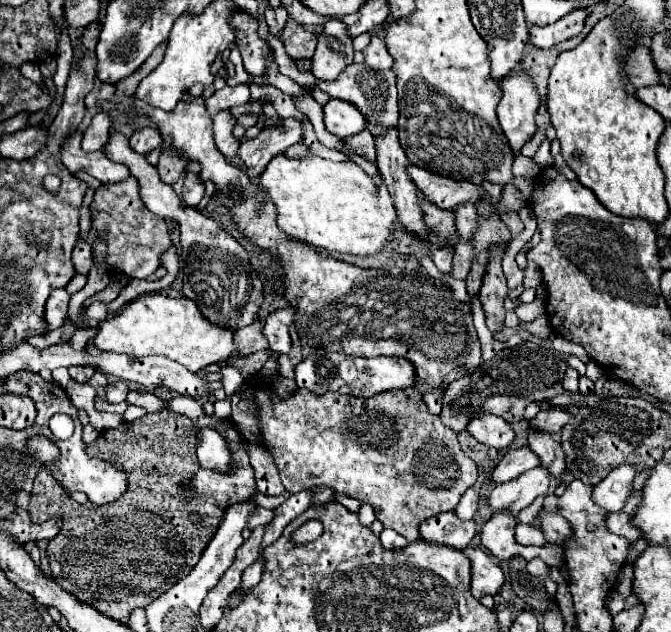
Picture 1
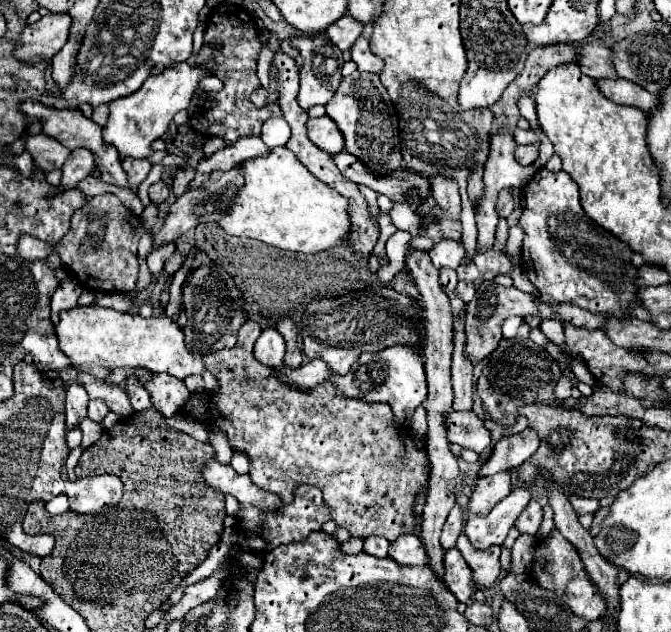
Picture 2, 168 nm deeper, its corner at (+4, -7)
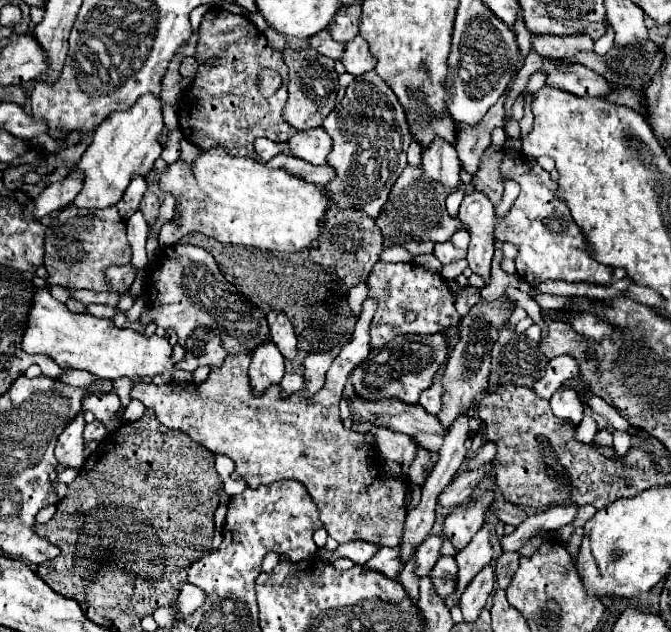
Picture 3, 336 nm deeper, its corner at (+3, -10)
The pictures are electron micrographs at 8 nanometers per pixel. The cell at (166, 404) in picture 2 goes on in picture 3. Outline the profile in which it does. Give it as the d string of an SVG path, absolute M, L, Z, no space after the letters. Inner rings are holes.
M373 297L365 299L363 311L361 311L355 331L353 331L353 341L341 349L337 359L333 359L333 363L327 371L325 385L315 395L303 397L307 393L301 389L301 391L293 393L291 397L283 397L279 385L271 385L263 393L257 395L249 381L251 351L243 351L237 355L227 355L225 363L221 367L213 367L207 381L201 385L191 383L191 385L181 387L177 383L163 383L163 385L137 383L131 391L131 397L139 399L145 407L153 409L157 419L165 427L181 429L195 443L207 447L209 451L223 453L223 455L231 457L237 473L247 481L247 487L257 489L259 485L269 485L269 483L281 481L281 479L295 479L295 481L303 483L319 509L319 519L321 519L323 527L335 541L347 543L347 541L363 539L363 541L371 541L379 547L397 547L401 543L403 525L405 525L405 517L407 517L405 497L407 497L409 485L403 477L383 473L373 447L363 443L367 433L359 433L351 427L345 427L345 423L339 415L339 403L343 399L343 389L345 389L347 377L357 363L363 363L367 359L367 355L371 351L369 325L371 325L371 319L373 319L373 313L377 311L377 307L379 307L379 303Z

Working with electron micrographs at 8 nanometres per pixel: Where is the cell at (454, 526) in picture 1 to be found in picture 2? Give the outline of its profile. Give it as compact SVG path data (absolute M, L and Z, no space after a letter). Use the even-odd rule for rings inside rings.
M404 534L404 536L400 536L400 540L390 542L388 558L398 562L400 566L424 566L428 562L426 550L424 550L420 538L414 534Z

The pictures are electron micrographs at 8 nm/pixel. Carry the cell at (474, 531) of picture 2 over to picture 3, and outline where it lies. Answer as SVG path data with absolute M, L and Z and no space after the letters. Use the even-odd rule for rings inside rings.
M485 523L475 537L469 541L469 545L465 549L461 549L457 555L457 565L459 565L459 579L457 579L457 595L453 595L453 599L445 599L447 607L453 607L455 601L459 599L459 595L463 593L463 589L467 587L467 583L481 571L481 567L489 565L493 559L493 547L491 547L491 527Z

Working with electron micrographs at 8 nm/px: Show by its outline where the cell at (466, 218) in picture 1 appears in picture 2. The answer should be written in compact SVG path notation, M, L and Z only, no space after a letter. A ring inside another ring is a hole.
M434 176L430 178L432 184L432 198L436 200L436 204L454 218L460 218L460 194L456 184L452 184L452 180L444 180L444 176Z

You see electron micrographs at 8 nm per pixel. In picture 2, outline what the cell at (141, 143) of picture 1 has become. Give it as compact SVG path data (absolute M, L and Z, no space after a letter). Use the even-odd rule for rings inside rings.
M128 158L128 160L124 160L124 162L122 162L122 168L124 168L126 176L128 176L130 190L136 190L136 186L138 186L146 176L148 176L148 172L150 172L150 168L152 168L152 164L150 164L150 160L146 160L146 158L142 158L142 160Z

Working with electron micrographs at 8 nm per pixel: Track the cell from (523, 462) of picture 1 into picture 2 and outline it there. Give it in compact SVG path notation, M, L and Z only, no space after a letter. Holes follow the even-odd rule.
M498 472L494 476L478 478L474 492L470 496L466 518L470 516L486 516L502 498L510 494L512 486L512 474L510 472Z

